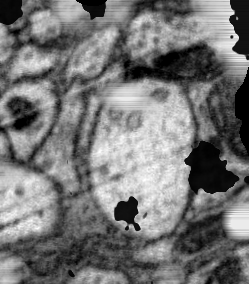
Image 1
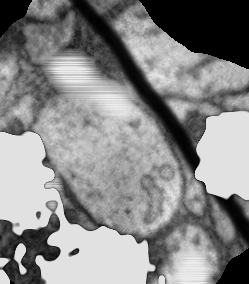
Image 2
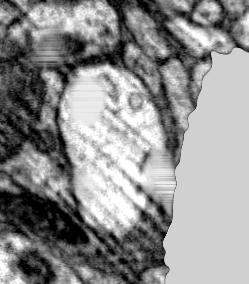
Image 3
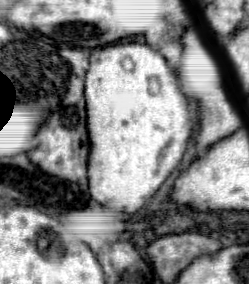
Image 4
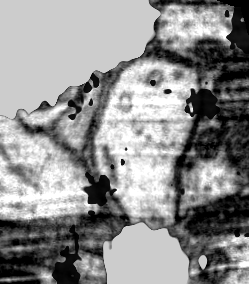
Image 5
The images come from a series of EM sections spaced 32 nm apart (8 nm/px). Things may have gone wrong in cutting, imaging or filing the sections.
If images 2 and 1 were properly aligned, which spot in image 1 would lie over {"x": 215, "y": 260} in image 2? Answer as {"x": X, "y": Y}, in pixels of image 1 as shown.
{"x": 141, "y": 21}

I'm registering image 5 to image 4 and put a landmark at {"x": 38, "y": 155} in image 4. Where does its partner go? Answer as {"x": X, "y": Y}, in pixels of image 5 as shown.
{"x": 230, "y": 186}

